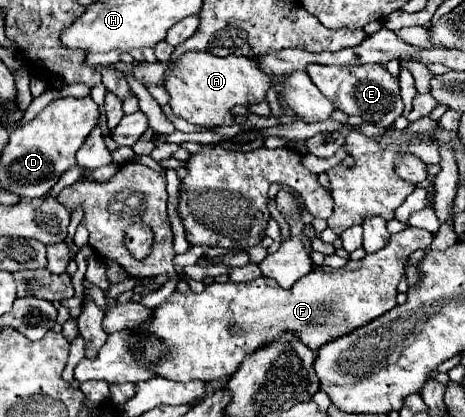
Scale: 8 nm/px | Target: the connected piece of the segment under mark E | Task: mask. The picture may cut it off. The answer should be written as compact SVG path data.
M364 64L364 66L308 66L310 80L318 86L318 90L334 102L334 106L346 114L354 114L364 118L370 124L378 124L390 128L392 122L402 114L402 98L398 88L398 78L392 78L390 72L382 64Z

